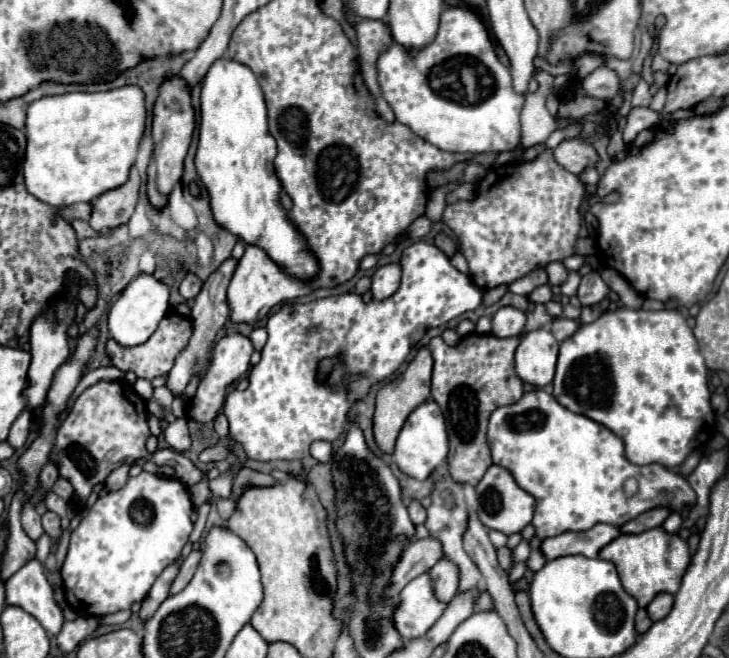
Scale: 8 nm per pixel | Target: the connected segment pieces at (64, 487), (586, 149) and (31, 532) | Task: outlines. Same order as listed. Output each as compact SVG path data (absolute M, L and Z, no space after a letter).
M59 477L57 481L55 481L55 485L53 485L52 491L63 498L66 502L71 502L73 495L73 488L71 483L67 481L67 479L63 479L63 477Z
M567 139L567 141L561 141L555 149L553 149L553 159L563 167L567 169L569 173L575 173L579 175L583 169L587 167L595 167L599 157L595 153L595 149L581 141L581 139Z
M27 501L27 503L23 505L21 523L23 523L23 531L25 531L33 541L37 541L37 539L43 535L41 517L39 517L39 513L35 511L35 507L33 507L33 503L31 503L31 501Z

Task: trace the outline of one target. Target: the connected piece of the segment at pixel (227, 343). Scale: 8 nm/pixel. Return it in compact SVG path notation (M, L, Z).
M227 333L225 337L221 337L215 347L213 347L213 355L211 355L211 365L205 373L205 377L201 379L199 383L199 389L193 397L193 403L187 401L185 405L185 415L191 417L193 421L199 421L199 423L209 423L217 417L219 409L223 407L223 401L225 401L225 391L227 387L237 381L241 375L245 375L249 371L249 357L253 353L253 345L249 341L249 337L241 335L241 333Z

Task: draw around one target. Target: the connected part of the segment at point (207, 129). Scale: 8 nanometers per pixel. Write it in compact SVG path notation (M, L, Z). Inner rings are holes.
M217 59L201 87L201 125L195 155L195 167L209 191L215 221L245 243L265 249L293 277L311 279L319 265L303 235L279 205L281 181L273 167L275 155L277 143L267 129L267 109L257 77L243 63Z

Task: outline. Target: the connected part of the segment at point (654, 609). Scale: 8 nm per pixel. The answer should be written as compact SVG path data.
M659 593L649 605L647 605L647 613L651 617L651 621L661 621L663 617L667 617L667 613L673 607L673 595L667 593Z

